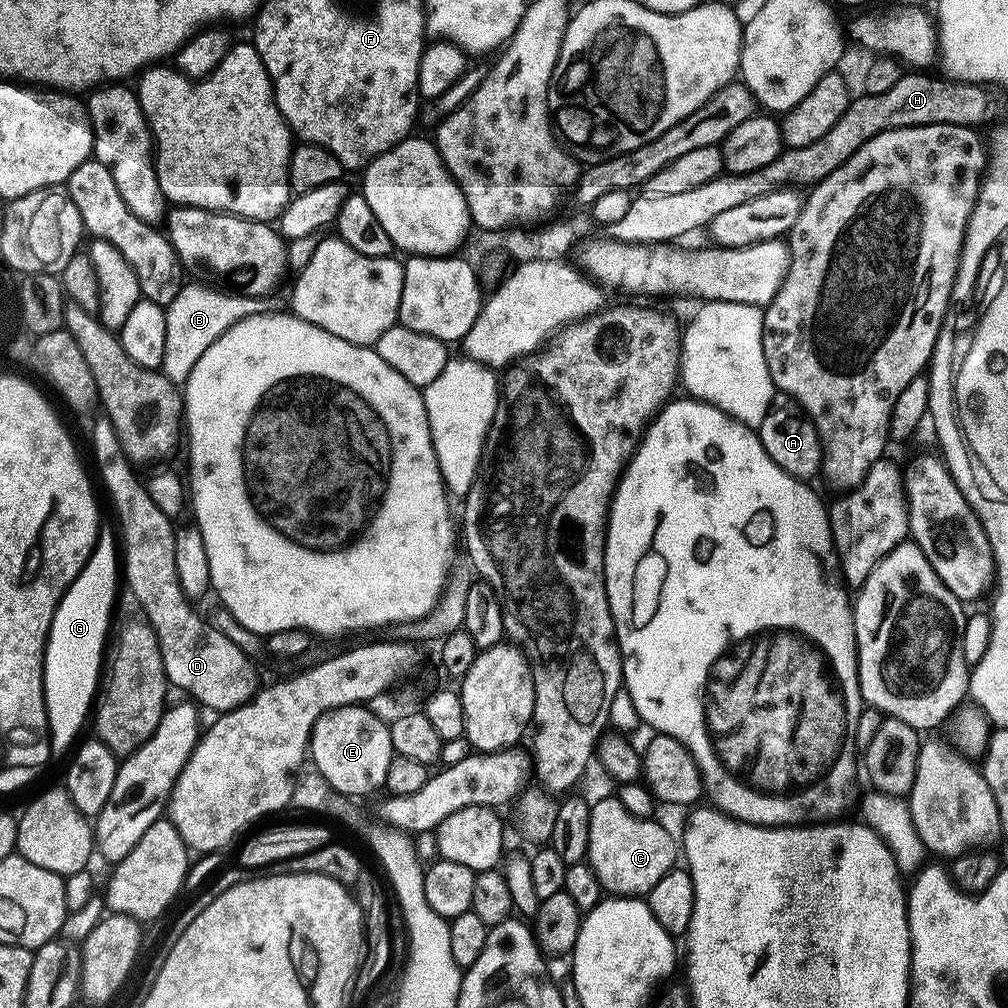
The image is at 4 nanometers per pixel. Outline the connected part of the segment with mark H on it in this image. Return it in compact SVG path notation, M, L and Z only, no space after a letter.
M908 70L898 78L897 84L891 90L885 90L883 94L866 96L857 95L849 104L846 114L834 122L832 129L822 138L810 142L810 146L798 146L797 148L785 147L780 156L770 162L770 166L764 166L762 170L756 170L750 174L734 176L731 174L721 174L714 177L710 182L702 182L702 186L694 186L694 190L685 190L679 194L651 194L633 195L630 202L630 210L619 222L607 225L606 236L610 240L620 240L626 244L667 244L676 242L679 236L688 236L691 232L696 232L699 228L707 229L722 214L722 210L731 210L733 206L742 206L742 202L750 202L762 194L770 194L774 190L785 186L815 186L822 183L838 166L842 166L856 153L859 148L870 138L882 134L886 130L898 130L899 128L913 128L914 126L930 126L931 124L957 124L958 126L980 126L983 120L988 120L996 112L996 104L992 101L992 96L987 87L983 84L967 84L964 80L953 80L940 76L928 76L924 70Z

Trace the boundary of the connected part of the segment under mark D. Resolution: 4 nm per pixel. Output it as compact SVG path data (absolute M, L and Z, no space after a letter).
M100 416L94 424L94 430L92 432L92 442L94 444L94 454L96 456L97 462L100 464L100 474L104 480L104 484L112 496L112 500L116 506L116 510L118 512L118 516L120 518L120 522L122 524L122 532L120 528L120 534L122 537L122 558L126 560L126 566L124 562L124 578L128 580L128 584L135 596L138 600L139 604L142 606L143 612L141 612L147 619L148 623L151 625L152 629L156 632L156 637L159 640L159 649L162 650L162 658L163 658L163 668L164 672L167 674L167 678L169 683L176 689L176 687L188 692L201 707L206 706L215 713L228 712L230 709L237 708L238 706L246 703L248 700L251 700L252 697L256 694L258 690L258 683L256 684L256 674L252 668L253 663L251 659L247 658L243 652L241 652L240 648L231 642L220 632L214 625L208 624L205 626L203 620L200 618L199 614L195 612L192 608L191 604L193 604L189 597L187 597L184 591L181 588L181 582L177 578L177 567L174 563L174 532L175 527L171 517L169 517L166 513L162 512L156 504L154 504L154 500L150 498L148 494L148 489L145 486L145 483L136 476L135 472L132 470L133 465L128 457L125 455L124 451L121 448L121 443L118 442L117 434L113 430L113 426L111 421L106 416Z

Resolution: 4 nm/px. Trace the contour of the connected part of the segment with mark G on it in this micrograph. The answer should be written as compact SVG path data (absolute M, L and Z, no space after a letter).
M106 522L100 527L100 534L92 549L90 559L79 572L75 582L61 596L60 604L56 607L55 616L51 622L51 630L48 632L48 642L44 652L44 701L47 704L48 741L52 746L53 755L56 756L65 752L83 726L87 714L89 717L98 690L102 672L102 648L106 640L118 578L120 582L120 566L119 563L117 566L116 558L118 562L116 532L115 529L113 532L111 526Z

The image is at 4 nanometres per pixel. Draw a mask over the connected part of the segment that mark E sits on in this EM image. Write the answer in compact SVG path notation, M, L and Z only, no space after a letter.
M351 704L345 708L331 708L328 712L323 712L323 714L318 718L318 722L312 727L312 739L310 741L310 760L316 763L314 766L315 771L319 773L322 778L329 783L329 786L336 791L340 791L342 795L349 798L357 798L356 796L364 796L367 792L372 792L375 788L378 790L384 788L384 783L386 782L386 770L390 770L390 762L394 755L392 750L392 743L390 742L390 730L388 729L388 724L385 721L380 721L374 713L371 712L371 707L361 706L358 704Z

